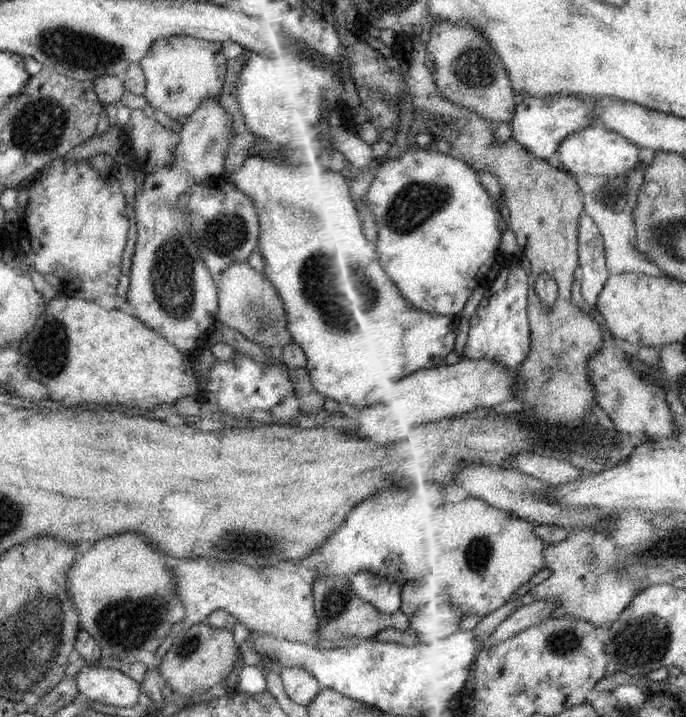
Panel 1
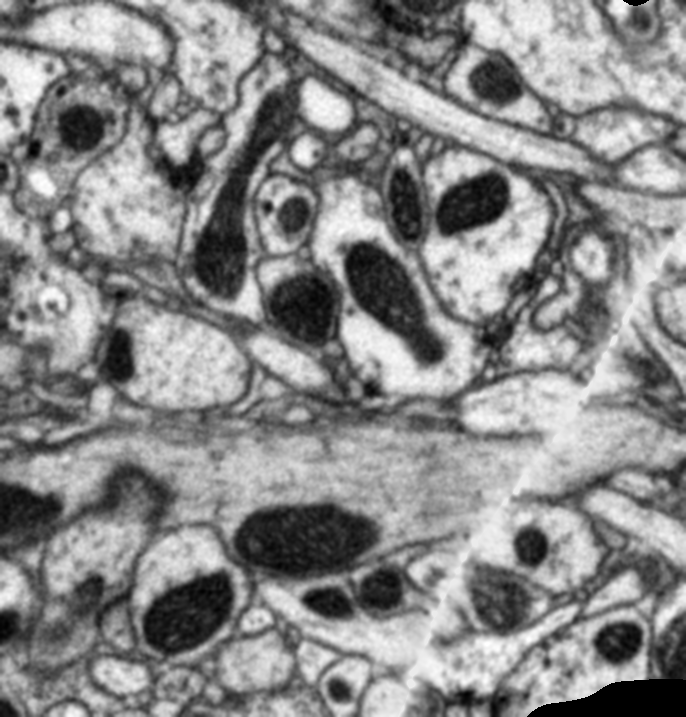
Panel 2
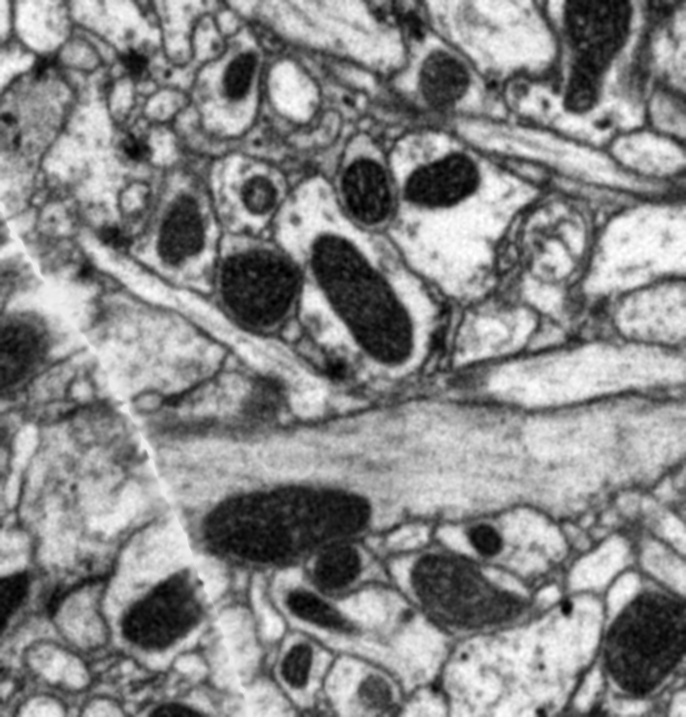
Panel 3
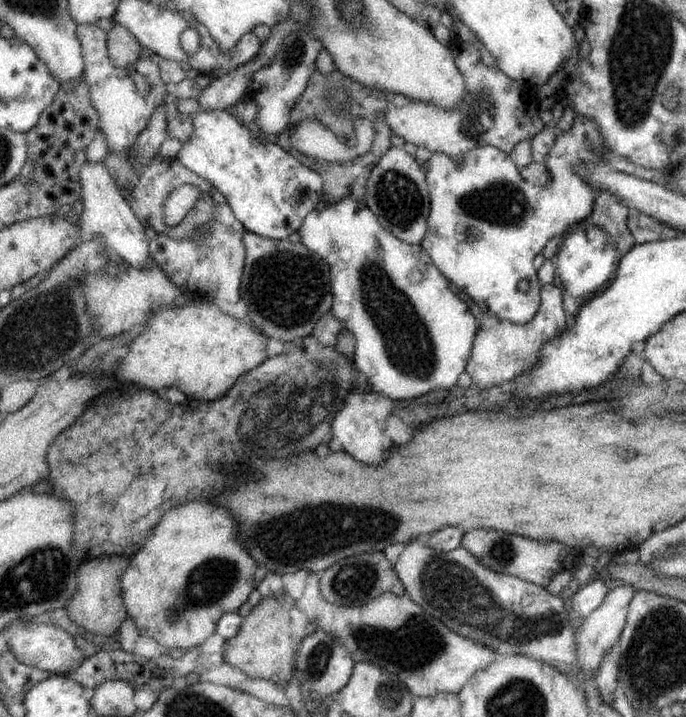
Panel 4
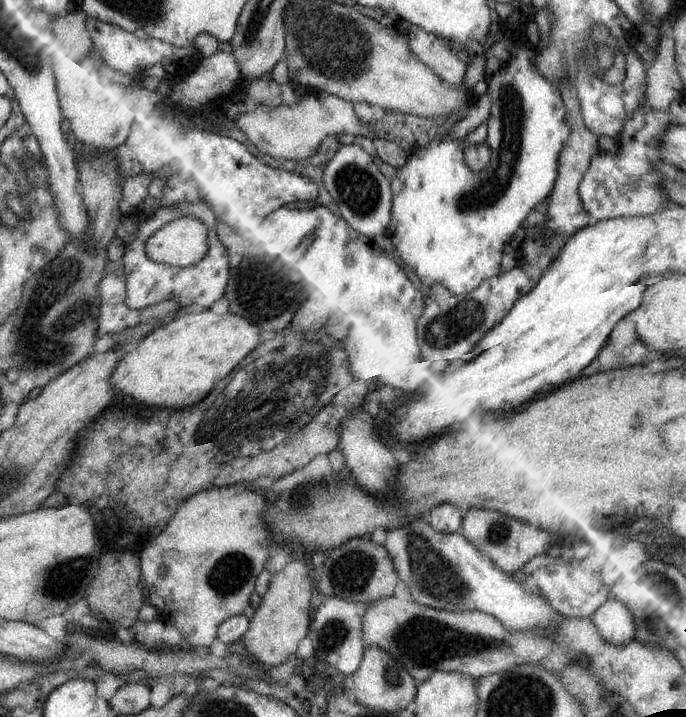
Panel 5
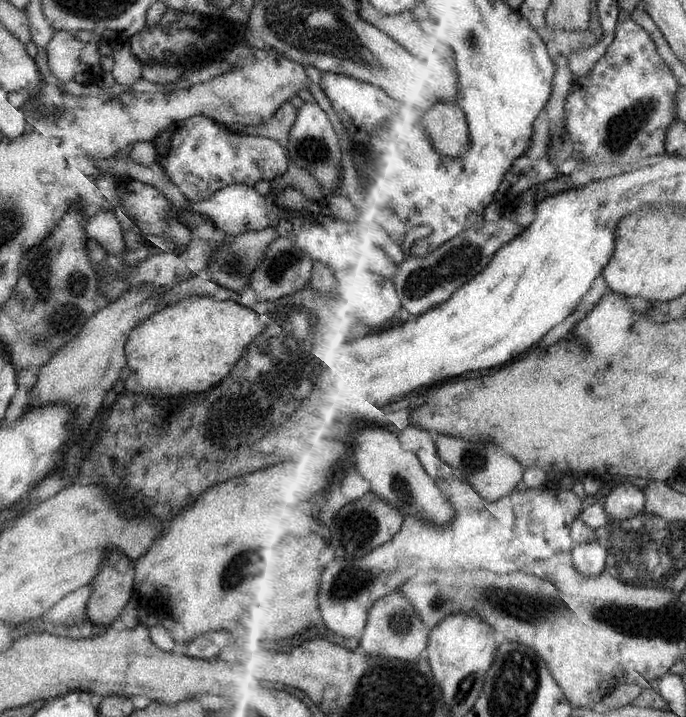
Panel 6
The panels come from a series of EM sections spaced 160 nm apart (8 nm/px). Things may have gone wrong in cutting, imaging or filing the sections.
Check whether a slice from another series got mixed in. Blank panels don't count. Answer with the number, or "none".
none

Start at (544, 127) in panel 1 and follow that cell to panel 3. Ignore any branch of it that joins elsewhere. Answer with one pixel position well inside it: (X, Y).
(602, 18)

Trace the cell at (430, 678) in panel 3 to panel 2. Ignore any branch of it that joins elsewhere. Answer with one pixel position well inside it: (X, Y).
(323, 608)

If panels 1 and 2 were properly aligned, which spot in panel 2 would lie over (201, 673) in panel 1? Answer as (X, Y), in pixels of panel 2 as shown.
(238, 677)

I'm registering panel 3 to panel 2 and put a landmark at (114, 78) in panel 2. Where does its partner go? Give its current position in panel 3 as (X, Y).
(72, 66)

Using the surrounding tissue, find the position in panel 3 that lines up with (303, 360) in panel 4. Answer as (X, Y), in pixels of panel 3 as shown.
(275, 351)

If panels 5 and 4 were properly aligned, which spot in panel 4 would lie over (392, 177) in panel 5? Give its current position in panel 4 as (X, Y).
(431, 183)

